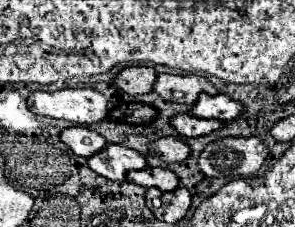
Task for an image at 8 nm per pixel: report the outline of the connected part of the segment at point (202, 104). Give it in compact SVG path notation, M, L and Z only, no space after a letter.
M201 94L197 104L193 104L191 114L197 118L215 118L215 120L223 120L223 122L231 122L237 120L243 114L243 104L225 96L225 94L217 94L217 96L209 96L209 94Z

